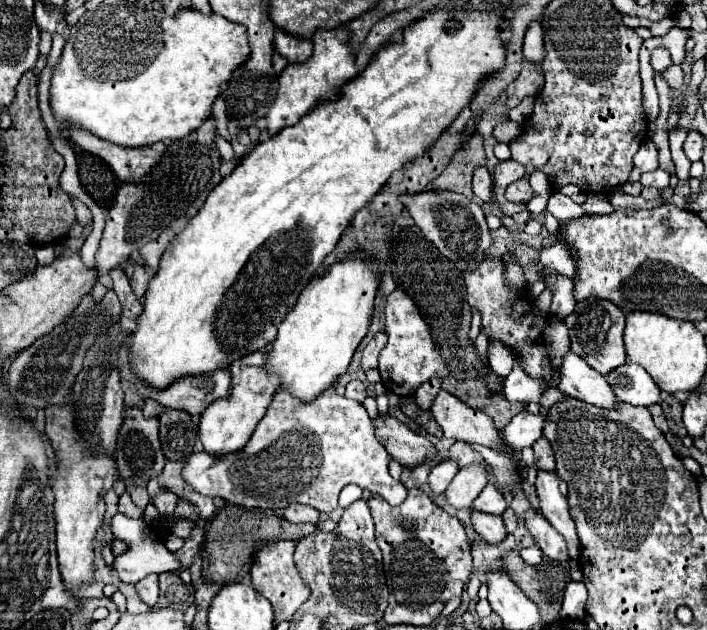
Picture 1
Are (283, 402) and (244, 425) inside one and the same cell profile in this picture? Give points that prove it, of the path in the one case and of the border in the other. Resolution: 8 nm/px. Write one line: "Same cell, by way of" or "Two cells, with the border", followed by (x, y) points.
Two cells, with the border (236, 452), (246, 446), (252, 433), (255, 431), (256, 425), (266, 415), (266, 411), (270, 407), (271, 400), (274, 398), (276, 391), (282, 385)

